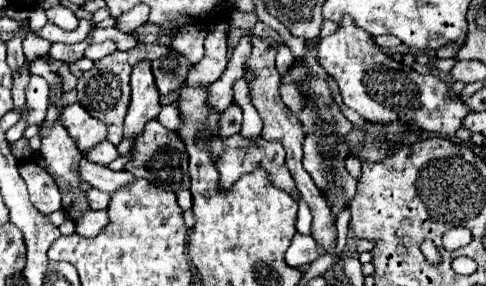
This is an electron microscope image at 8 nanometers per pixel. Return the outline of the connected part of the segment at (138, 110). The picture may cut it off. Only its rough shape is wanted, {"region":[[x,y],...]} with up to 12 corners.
{"region":[[150,62],[132,68],[124,134],[140,136],[160,112]]}

